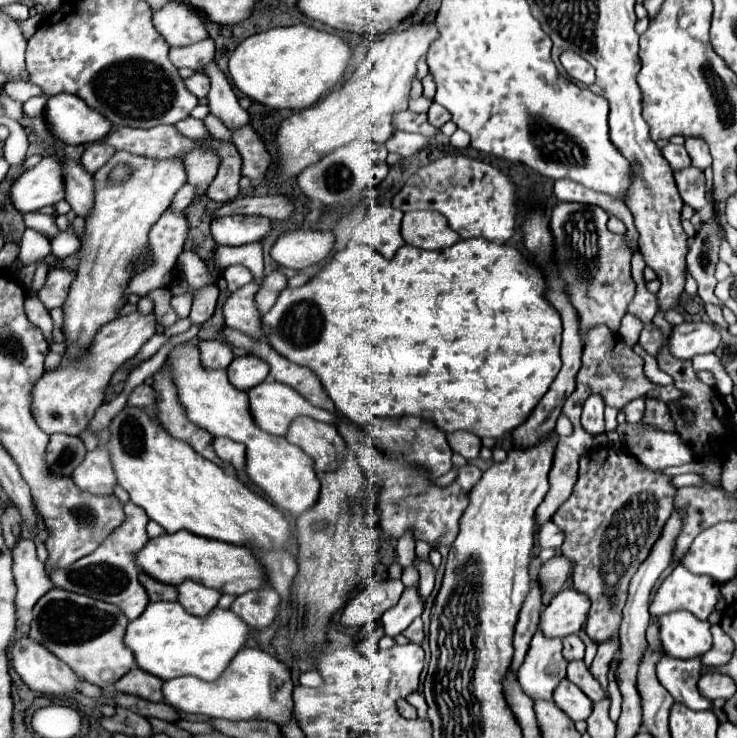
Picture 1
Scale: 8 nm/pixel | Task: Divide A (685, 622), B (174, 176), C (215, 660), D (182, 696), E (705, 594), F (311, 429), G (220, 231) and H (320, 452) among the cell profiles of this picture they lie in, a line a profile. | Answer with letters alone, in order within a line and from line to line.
A
B
C
D
E
F H
G

